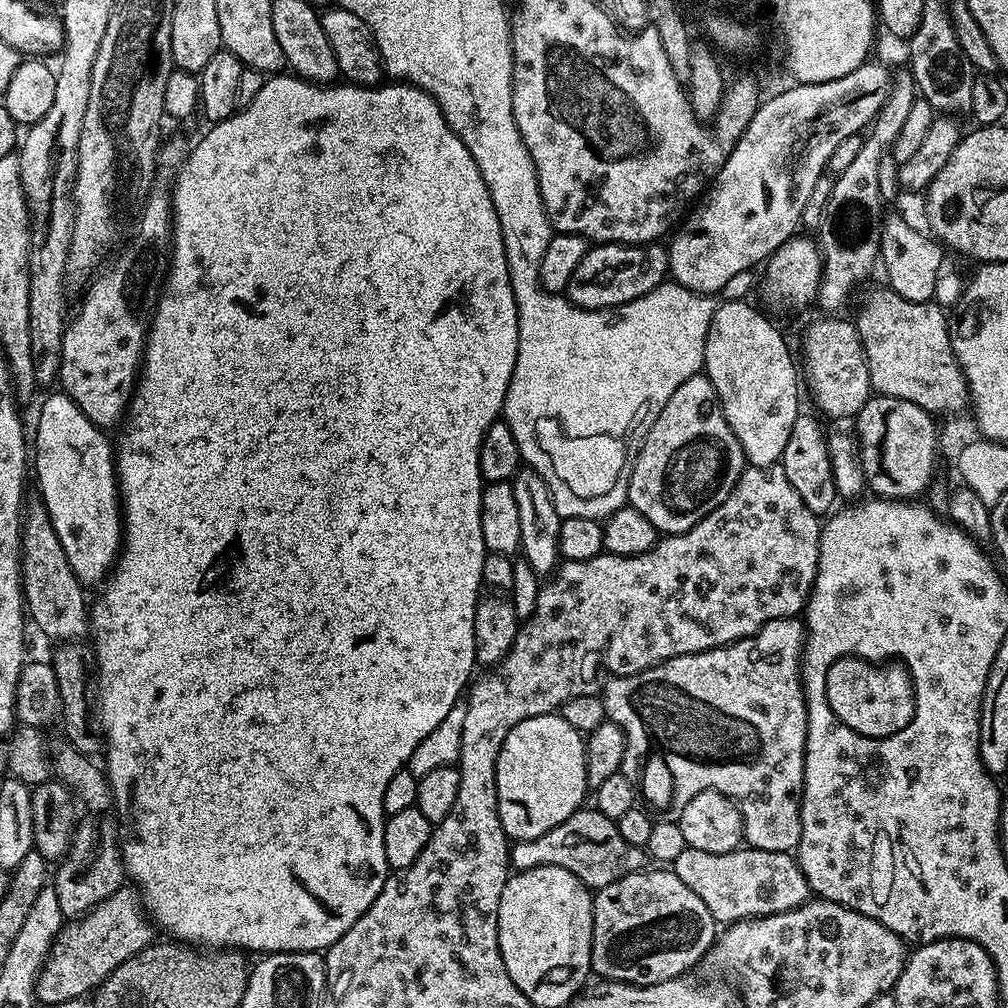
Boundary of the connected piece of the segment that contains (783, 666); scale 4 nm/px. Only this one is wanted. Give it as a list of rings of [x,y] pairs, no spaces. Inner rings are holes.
[[[803,619],[771,620],[754,636],[743,636],[721,648],[662,660],[638,674],[612,676],[609,684],[603,685],[605,717],[613,720],[626,738],[623,774],[636,787],[645,805],[653,804],[664,814],[667,808],[685,808],[690,798],[714,790],[744,802],[740,804],[740,813],[744,819],[743,843],[747,847],[792,852],[800,845],[808,721],[804,683],[800,680],[805,635]],[[748,799],[756,800],[756,804],[746,804],[744,800]]]

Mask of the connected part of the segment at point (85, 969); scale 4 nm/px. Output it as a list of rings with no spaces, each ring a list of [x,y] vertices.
[[[121,886],[110,898],[101,900],[85,912],[75,917],[74,922],[65,923],[52,949],[48,951],[48,959],[36,979],[36,999],[42,1005],[58,1006],[62,1002],[79,1000],[93,993],[97,985],[126,958],[134,958],[148,944],[153,943],[154,925],[146,915],[140,893],[135,887]]]

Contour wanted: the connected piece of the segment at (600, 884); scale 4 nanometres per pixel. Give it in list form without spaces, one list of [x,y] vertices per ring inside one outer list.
[[[592,806],[581,807],[580,811],[570,814],[566,822],[554,826],[554,830],[546,830],[546,834],[538,838],[515,841],[510,848],[510,864],[513,869],[537,868],[542,864],[562,866],[562,870],[570,870],[570,874],[574,874],[592,890],[605,888],[618,878],[629,876],[631,872],[641,871],[645,867],[644,860],[646,861],[645,849],[639,844],[626,842],[626,838],[622,838],[618,830],[616,821],[606,818],[606,814],[596,811]]]

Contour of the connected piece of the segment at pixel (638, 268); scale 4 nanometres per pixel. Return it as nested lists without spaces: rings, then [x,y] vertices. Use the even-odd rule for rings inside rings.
[[[593,248],[585,251],[574,278],[568,283],[567,297],[580,308],[612,308],[634,298],[642,298],[650,290],[665,283],[669,275],[667,255],[655,256],[652,250],[627,248]]]

